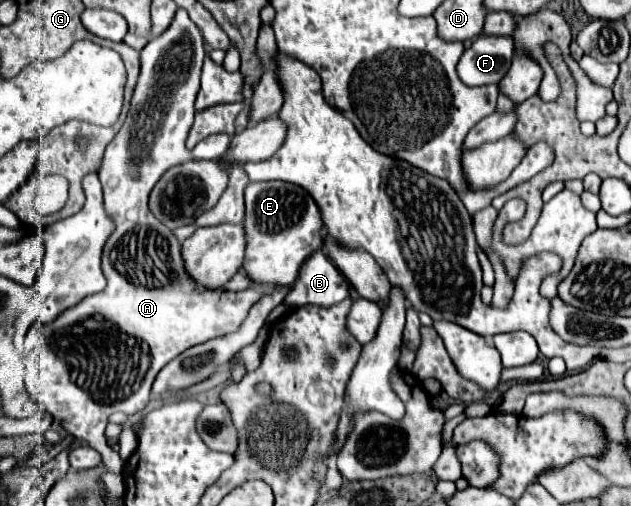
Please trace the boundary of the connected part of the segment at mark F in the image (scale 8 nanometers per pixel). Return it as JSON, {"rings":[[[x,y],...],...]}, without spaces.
{"rings":[[[481,34],[471,48],[467,48],[457,64],[457,74],[467,86],[497,84],[509,70],[513,58],[513,40],[487,38]]]}

